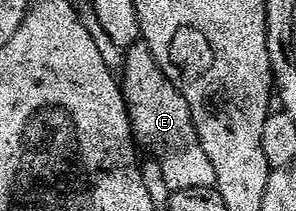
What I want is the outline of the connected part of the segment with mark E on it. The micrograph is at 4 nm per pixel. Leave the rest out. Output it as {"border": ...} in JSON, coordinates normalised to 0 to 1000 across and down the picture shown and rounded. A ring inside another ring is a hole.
{"border":[[[480,199],[426,232],[416,284],[409,412],[416,469],[429,483],[429,545],[443,555],[443,616],[466,678],[500,701],[507,735],[534,758],[544,825],[581,910],[666,900],[669,891],[726,891],[726,810],[720,768],[672,687],[672,640],[659,630],[659,583],[645,555],[645,507],[625,464],[557,370],[537,327],[537,299]]]}

